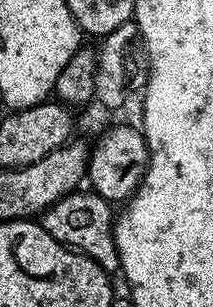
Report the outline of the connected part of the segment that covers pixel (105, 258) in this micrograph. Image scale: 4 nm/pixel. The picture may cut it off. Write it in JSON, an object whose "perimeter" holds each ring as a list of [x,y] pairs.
{"perimeter":[[[75,190],[64,198],[60,198],[51,208],[41,213],[40,223],[56,242],[66,244],[75,252],[83,252],[85,256],[91,256],[104,271],[111,274],[119,271],[118,251],[114,241],[114,221],[116,212],[111,201],[98,196],[92,190]]]}

